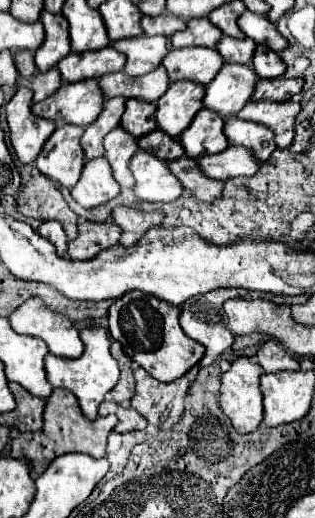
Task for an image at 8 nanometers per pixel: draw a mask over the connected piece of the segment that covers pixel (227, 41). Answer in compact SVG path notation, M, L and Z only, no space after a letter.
M222 36L220 42L216 44L216 50L222 54L224 62L236 62L236 64L250 64L252 56L254 56L254 48L256 44L248 38L230 38L230 36Z

